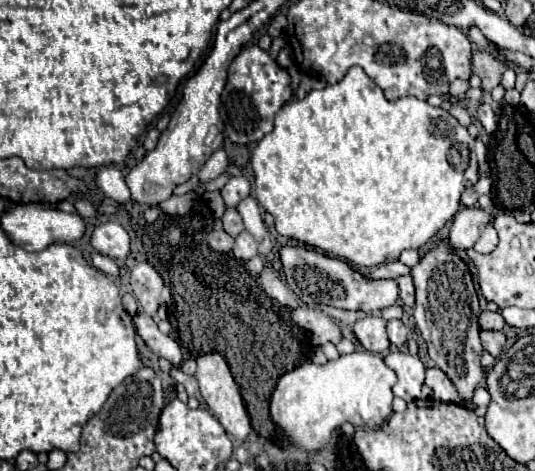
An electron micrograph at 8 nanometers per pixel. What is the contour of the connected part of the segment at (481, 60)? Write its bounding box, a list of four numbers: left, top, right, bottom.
[472,51,506,93]

